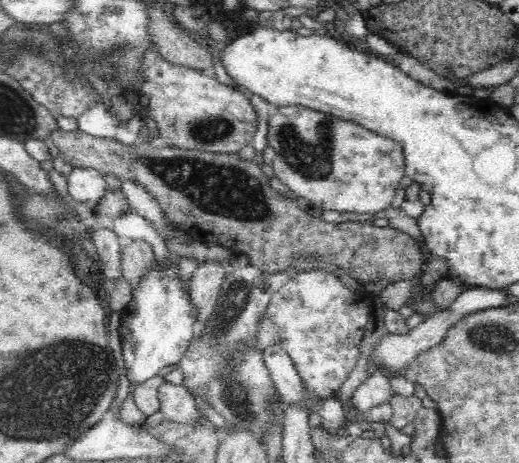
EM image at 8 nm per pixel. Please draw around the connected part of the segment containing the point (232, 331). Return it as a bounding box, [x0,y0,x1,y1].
[178,261,293,439]

